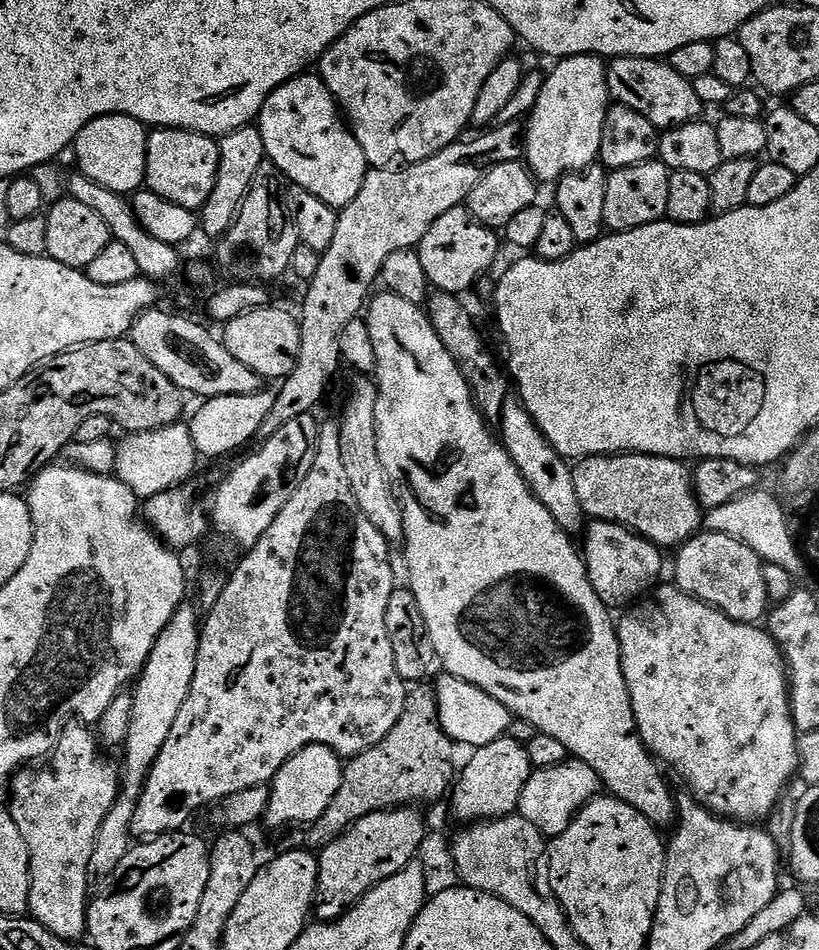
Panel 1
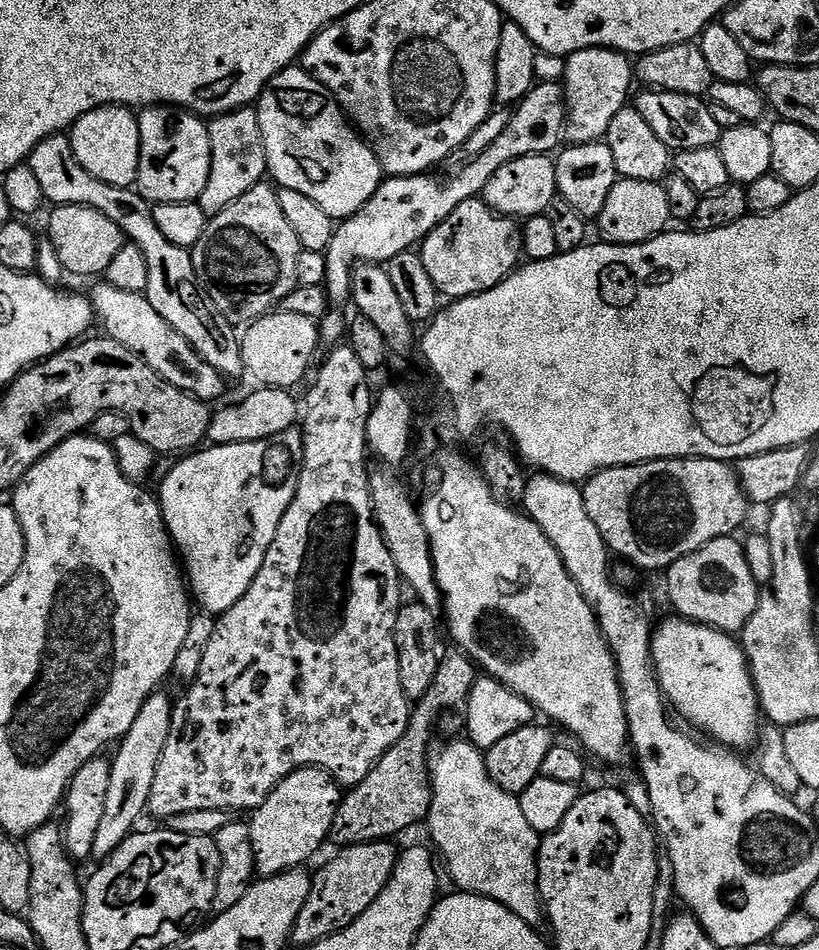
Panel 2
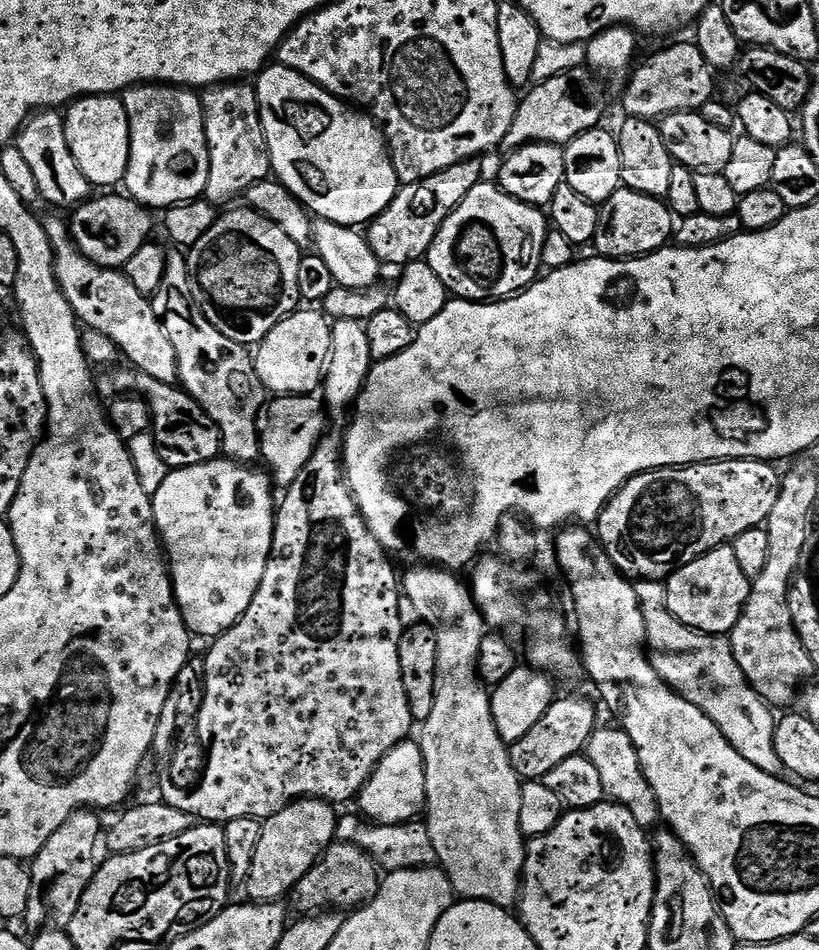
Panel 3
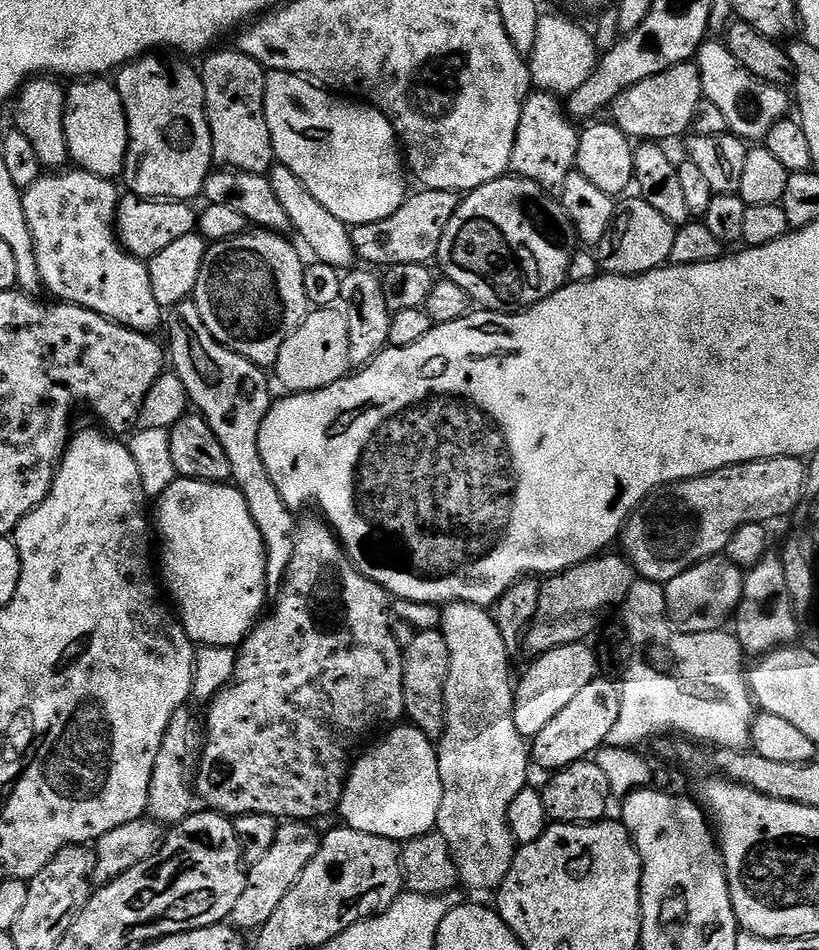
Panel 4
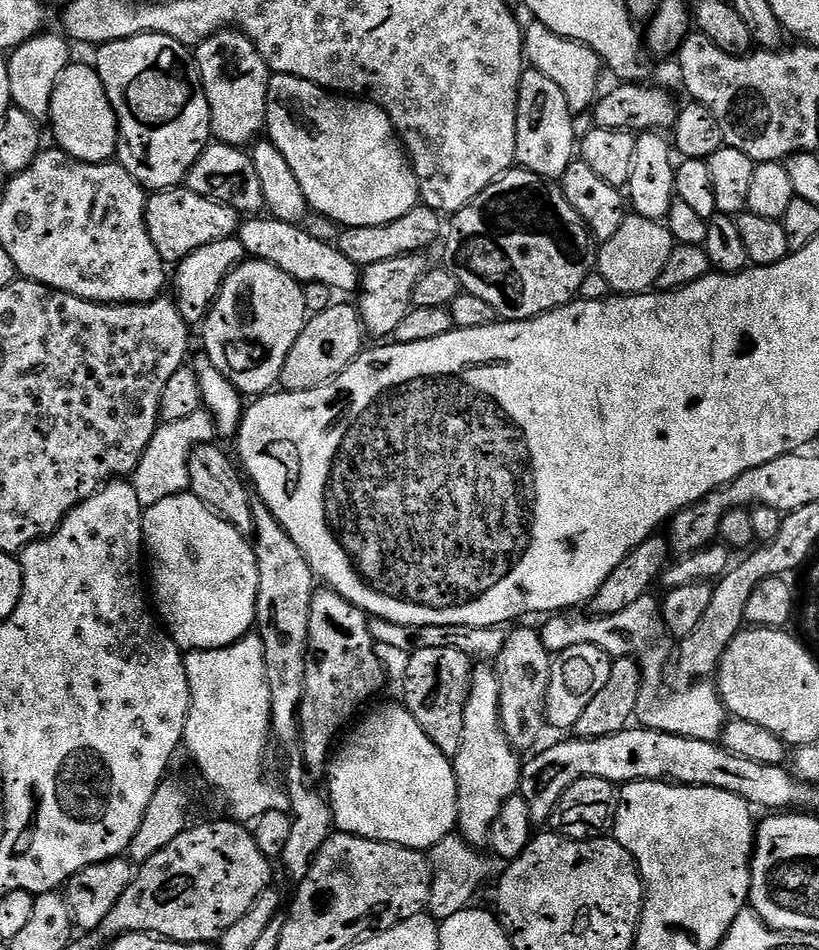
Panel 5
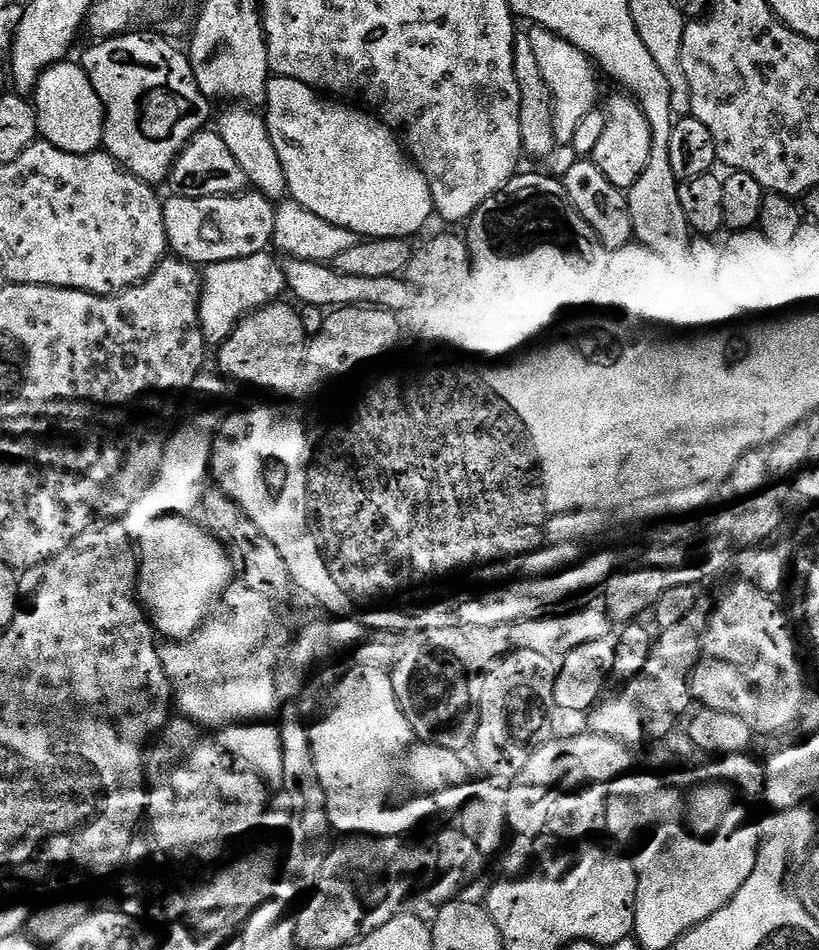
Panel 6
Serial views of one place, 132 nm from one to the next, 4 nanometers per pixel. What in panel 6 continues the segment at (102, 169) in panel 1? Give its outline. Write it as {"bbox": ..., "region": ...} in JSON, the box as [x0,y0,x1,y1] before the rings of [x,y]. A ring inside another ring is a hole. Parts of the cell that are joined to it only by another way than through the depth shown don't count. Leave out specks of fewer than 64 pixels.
{"bbox":[34,62,104,154],"region":[[[61,62],[50,66],[40,76],[34,93],[36,121],[40,127],[39,135],[58,150],[66,150],[70,154],[90,154],[97,151],[104,143],[104,107],[90,82],[90,78],[76,62]]]}

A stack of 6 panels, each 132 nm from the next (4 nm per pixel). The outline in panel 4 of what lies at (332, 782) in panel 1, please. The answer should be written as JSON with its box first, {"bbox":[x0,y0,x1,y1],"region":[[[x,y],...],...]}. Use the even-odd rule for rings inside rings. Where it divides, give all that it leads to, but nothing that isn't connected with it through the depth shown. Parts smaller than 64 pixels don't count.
{"bbox":[229,822,321,932],"region":[[[284,822],[277,827],[274,846],[270,846],[270,850],[266,850],[266,854],[262,854],[262,858],[258,858],[258,862],[247,869],[248,885],[246,890],[242,890],[242,898],[238,898],[229,916],[234,928],[254,932],[270,920],[282,898],[290,894],[294,882],[298,882],[302,870],[306,870],[320,848],[321,837],[318,832],[316,836],[312,828],[315,827],[308,822]]]}

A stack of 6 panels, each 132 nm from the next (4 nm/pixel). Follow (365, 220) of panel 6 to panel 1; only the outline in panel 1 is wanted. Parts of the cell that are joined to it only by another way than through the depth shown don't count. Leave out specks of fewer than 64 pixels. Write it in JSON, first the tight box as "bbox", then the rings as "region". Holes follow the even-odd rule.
{"bbox":[258,74,370,210],"region":[[[301,74],[278,86],[278,90],[271,92],[262,106],[258,127],[262,134],[265,157],[276,165],[285,181],[292,183],[293,180],[299,191],[314,194],[314,198],[322,198],[322,202],[337,210],[358,198],[358,190],[362,190],[362,182],[368,177],[370,165],[336,100],[319,75]]]}

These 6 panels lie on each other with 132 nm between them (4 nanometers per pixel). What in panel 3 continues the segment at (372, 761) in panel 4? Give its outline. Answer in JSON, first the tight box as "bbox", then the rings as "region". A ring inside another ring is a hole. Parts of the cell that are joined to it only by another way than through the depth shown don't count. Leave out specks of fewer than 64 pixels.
{"bbox":[358,742,427,825],"region":[[[416,742],[394,746],[394,750],[390,750],[390,754],[382,758],[374,774],[365,782],[358,797],[358,805],[360,804],[361,808],[359,811],[377,825],[415,821],[425,811],[427,802],[424,759],[420,745]]]}

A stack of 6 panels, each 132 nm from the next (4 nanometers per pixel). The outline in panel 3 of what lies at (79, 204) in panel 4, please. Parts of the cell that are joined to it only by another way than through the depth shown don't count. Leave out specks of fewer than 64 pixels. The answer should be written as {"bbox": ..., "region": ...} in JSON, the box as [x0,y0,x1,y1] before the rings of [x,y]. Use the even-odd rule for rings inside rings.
{"bbox":[44,216,180,385],"region":[[[56,216],[47,217],[44,229],[56,255],[56,277],[81,325],[98,334],[106,334],[106,338],[114,342],[117,353],[123,359],[125,356],[129,360],[125,361],[136,372],[145,372],[158,382],[175,385],[180,379],[178,358],[158,314],[154,314],[151,299],[134,290],[123,271],[100,268],[90,262],[90,258],[83,256],[72,240],[69,225],[65,221],[63,224]]]}

